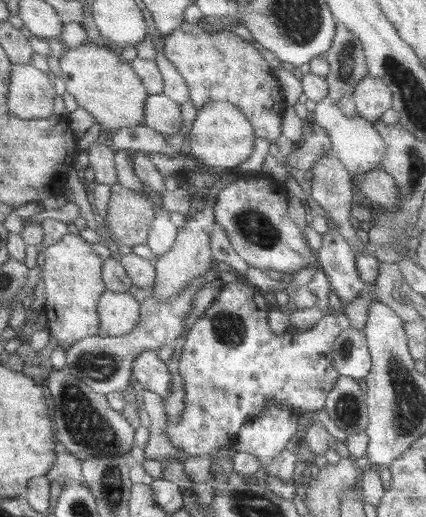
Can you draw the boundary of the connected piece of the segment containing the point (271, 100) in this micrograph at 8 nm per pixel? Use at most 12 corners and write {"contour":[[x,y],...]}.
{"contour":[[187,22],[162,38],[199,110],[229,102],[280,137],[284,99],[255,43]]}

